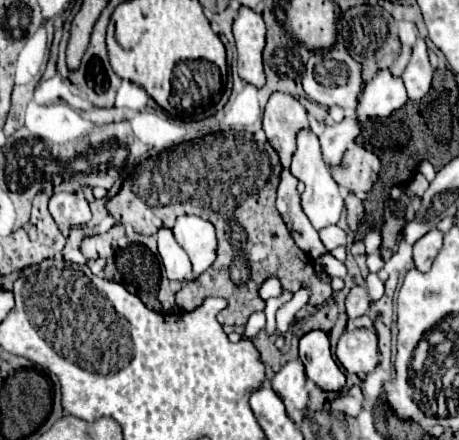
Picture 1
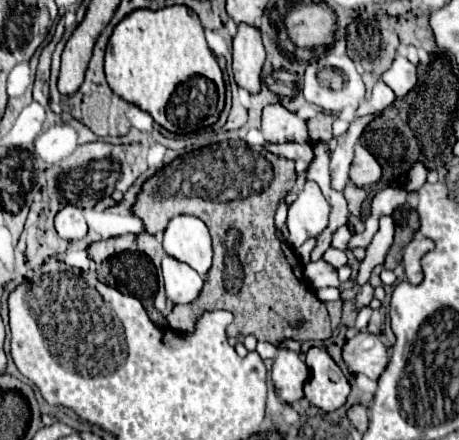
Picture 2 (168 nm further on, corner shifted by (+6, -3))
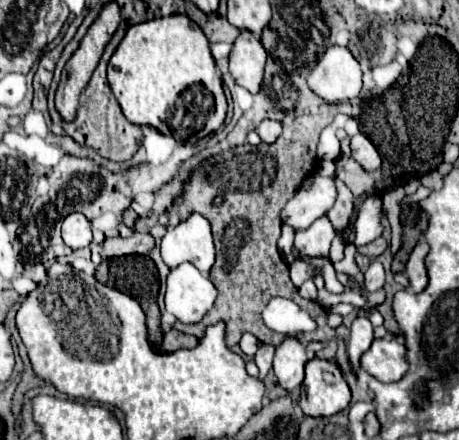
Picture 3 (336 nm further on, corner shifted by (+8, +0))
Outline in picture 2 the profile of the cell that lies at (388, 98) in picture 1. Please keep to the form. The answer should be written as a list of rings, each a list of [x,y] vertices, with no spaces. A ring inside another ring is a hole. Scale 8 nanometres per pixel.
[[[370,113],[370,115],[364,115],[364,117],[356,117],[348,131],[344,135],[338,137],[338,145],[332,153],[332,163],[330,163],[330,169],[332,169],[332,187],[342,191],[344,185],[348,183],[348,171],[350,171],[350,163],[352,163],[352,157],[354,157],[354,145],[358,141],[358,137],[362,135],[362,131],[366,129],[366,125],[376,119],[380,115],[378,113]]]

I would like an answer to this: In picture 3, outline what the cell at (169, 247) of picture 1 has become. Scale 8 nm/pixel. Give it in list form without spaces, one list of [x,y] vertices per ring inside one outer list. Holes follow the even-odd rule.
[[[190,262],[180,264],[168,274],[166,310],[184,324],[198,324],[214,308],[216,286]]]

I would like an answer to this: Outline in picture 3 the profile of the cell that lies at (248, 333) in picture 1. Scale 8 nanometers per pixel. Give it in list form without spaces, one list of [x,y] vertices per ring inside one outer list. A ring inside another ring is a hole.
[[[244,334],[238,346],[240,346],[240,350],[242,350],[248,358],[252,358],[252,356],[256,354],[256,350],[258,350],[258,344],[260,344],[260,342],[258,342],[252,334]]]

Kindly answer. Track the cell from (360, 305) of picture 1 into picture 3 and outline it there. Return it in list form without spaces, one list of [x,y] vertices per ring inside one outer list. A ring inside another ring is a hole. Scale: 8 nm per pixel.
[[[374,260],[370,264],[370,268],[364,272],[364,278],[366,278],[366,290],[372,290],[372,292],[380,290],[384,286],[384,282],[386,282],[384,266],[378,260]]]

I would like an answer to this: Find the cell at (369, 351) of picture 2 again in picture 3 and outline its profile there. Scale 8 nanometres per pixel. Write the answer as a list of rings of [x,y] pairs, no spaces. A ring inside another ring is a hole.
[[[400,336],[374,340],[362,358],[362,368],[380,382],[398,382],[406,370],[406,344]]]

